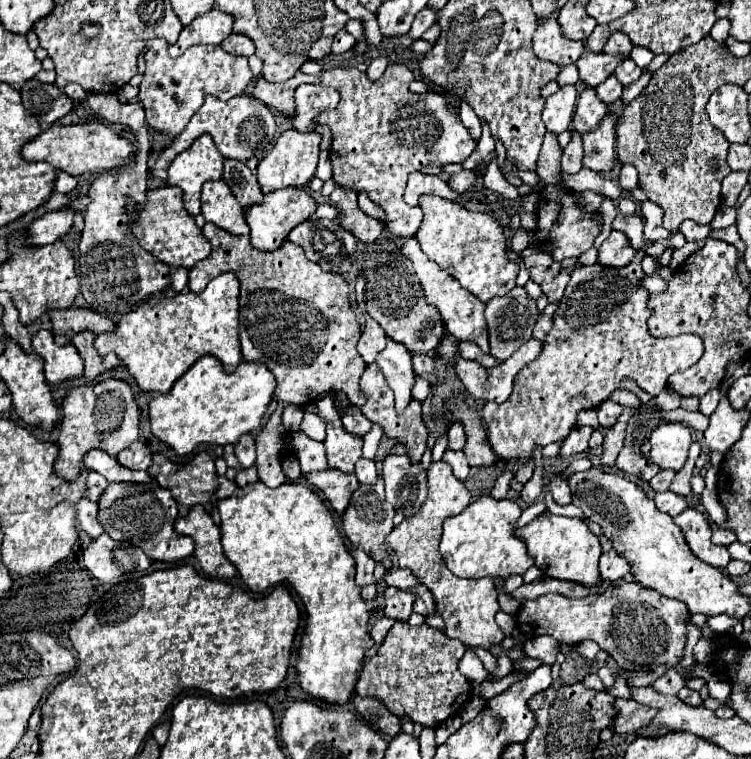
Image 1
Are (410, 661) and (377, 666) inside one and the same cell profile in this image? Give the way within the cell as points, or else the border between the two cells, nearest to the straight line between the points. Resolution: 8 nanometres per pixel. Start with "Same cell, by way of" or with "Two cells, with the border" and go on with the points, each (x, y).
Same cell, by way of (393, 661)

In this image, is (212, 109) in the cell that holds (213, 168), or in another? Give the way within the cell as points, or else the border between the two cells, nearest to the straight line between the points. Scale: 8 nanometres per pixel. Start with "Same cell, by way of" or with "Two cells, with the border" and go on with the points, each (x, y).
Two cells, with the border (168, 185), (169, 166), (181, 152), (188, 150), (193, 145), (193, 142), (203, 134), (211, 136), (215, 146), (217, 146), (219, 152), (226, 159)

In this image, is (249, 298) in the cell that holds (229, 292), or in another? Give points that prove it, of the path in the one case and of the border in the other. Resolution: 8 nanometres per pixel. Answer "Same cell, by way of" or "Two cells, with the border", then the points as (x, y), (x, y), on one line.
Two cells, with the border (221, 274), (233, 271), (236, 274), (236, 277), (238, 278), (239, 284), (241, 285), (239, 294), (239, 322), (240, 343), (242, 348), (243, 361)

